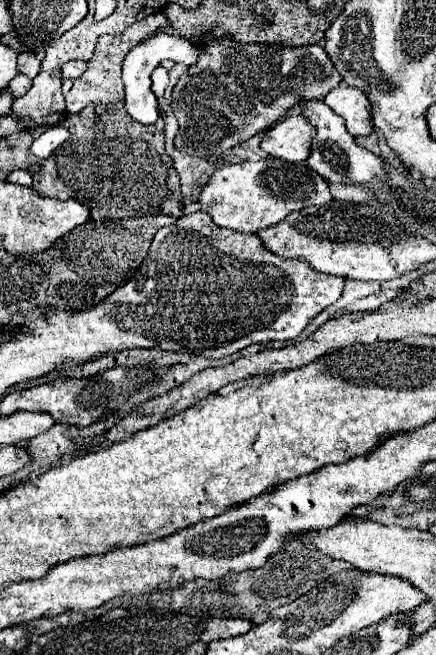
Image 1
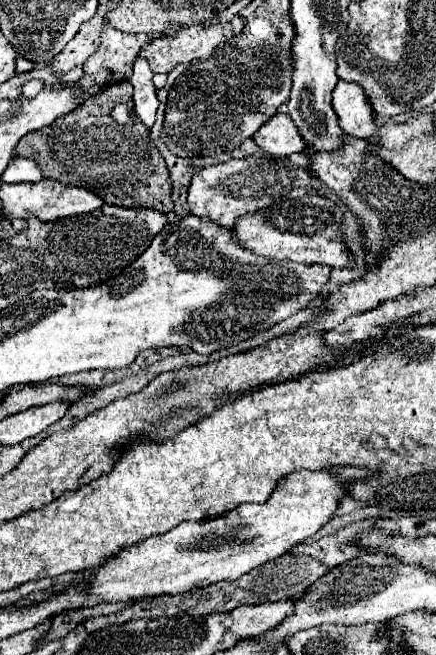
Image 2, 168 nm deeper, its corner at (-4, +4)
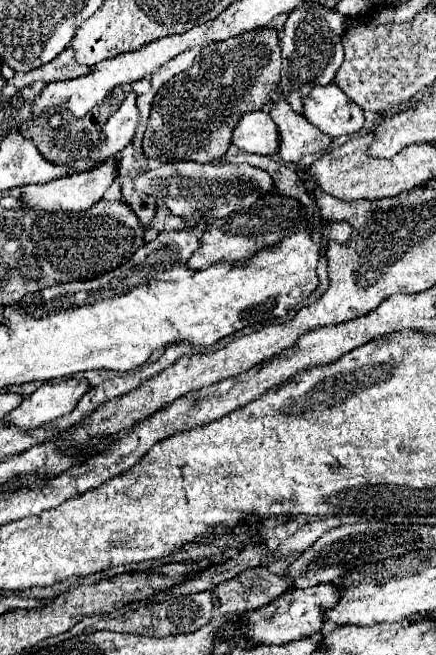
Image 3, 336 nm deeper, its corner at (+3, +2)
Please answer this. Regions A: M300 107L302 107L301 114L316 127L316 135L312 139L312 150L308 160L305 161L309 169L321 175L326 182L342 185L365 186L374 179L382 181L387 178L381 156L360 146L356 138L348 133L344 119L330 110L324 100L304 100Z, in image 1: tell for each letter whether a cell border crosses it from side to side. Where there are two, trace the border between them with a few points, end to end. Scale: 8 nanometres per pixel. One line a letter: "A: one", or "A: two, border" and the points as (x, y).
A: one

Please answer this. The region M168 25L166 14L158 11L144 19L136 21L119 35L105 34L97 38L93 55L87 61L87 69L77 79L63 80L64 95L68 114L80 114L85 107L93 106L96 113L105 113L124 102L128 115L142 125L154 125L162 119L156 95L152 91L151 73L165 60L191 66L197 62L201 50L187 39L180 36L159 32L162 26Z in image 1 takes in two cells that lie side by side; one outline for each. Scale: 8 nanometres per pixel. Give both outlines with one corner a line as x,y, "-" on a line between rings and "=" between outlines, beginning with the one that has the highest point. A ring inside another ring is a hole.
158,11
152,15
144,16
144,19
136,21
132,26
120,32
119,35
105,34
97,38
97,43
93,48
93,55
87,61
87,69
77,79
63,80
62,94
64,95
66,111
68,114
80,114
85,107
93,106
96,113
105,113
123,101
123,62
132,47
143,42
146,37
159,33
162,26
168,25
166,14
=
154,33
132,47
128,57
123,62
123,82
124,94
123,99
125,111
128,115
142,125
154,125
160,123
162,119
156,95
152,91
151,73
155,67
160,66
165,60
175,61
177,64
191,66
197,62
201,50
195,47
187,39
180,36
167,35
166,33

